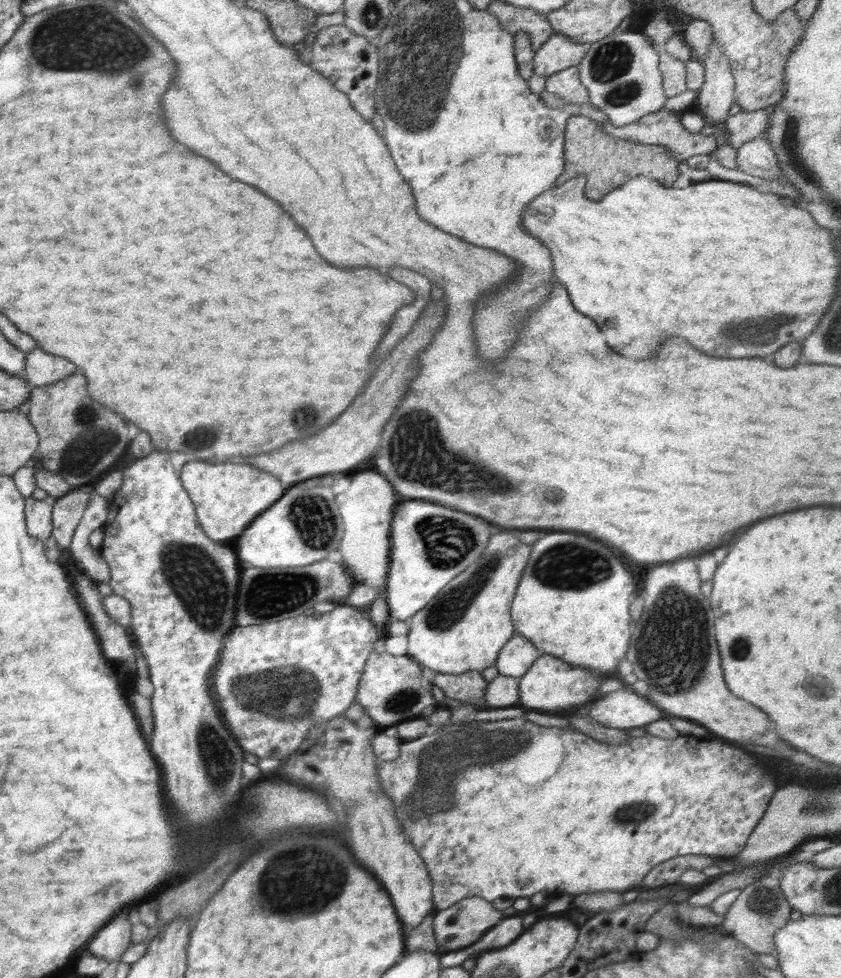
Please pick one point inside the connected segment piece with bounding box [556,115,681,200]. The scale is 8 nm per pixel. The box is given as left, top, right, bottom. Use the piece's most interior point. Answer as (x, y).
(606, 162)

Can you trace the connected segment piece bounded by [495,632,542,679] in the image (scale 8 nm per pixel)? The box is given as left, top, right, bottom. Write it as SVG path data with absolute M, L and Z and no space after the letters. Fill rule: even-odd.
M517 632L500 649L495 660L500 675L520 678L542 654L525 636Z

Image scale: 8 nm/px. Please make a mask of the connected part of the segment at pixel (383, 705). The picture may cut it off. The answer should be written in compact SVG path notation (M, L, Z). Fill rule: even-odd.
M370 653L366 661L355 702L364 707L365 714L372 718L375 726L382 730L388 726L403 723L424 715L430 708L436 707L432 696L433 683L418 675L418 664L406 656Z

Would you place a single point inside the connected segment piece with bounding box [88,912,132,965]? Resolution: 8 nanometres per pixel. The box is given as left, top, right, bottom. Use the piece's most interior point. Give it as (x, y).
(115, 940)

